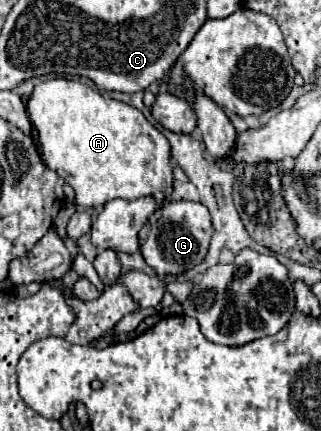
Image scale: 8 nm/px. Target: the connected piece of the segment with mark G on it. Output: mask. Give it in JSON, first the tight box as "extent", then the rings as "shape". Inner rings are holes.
{"extent":[140,201,212,277],"shape":[[[168,201],[164,207],[156,209],[146,221],[140,239],[140,253],[144,261],[162,277],[162,275],[180,275],[190,271],[204,261],[212,237],[210,213],[202,203],[192,201]]]}

